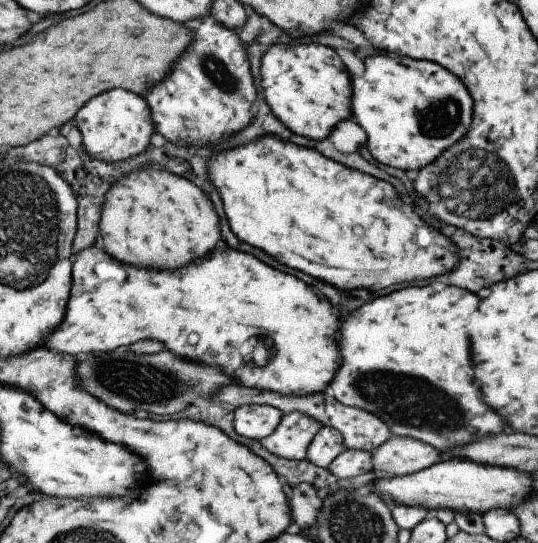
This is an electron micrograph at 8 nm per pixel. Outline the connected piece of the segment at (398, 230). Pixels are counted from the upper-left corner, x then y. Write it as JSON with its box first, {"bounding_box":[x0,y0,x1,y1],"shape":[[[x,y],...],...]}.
{"bounding_box":[205,136,459,290],"shape":[[[261,136],[261,138],[255,138],[243,146],[237,146],[237,148],[229,148],[229,150],[223,150],[223,152],[217,152],[213,154],[207,162],[205,162],[205,170],[207,170],[207,178],[209,182],[215,186],[217,194],[221,196],[221,202],[223,202],[223,210],[225,210],[225,216],[227,216],[227,222],[229,222],[229,228],[231,232],[241,240],[241,242],[247,242],[255,248],[261,248],[263,252],[267,252],[271,258],[275,258],[279,264],[285,264],[289,266],[291,270],[301,270],[325,284],[331,284],[339,290],[353,290],[353,288],[373,288],[377,286],[379,288],[387,288],[391,284],[401,284],[401,282],[413,282],[413,284],[422,284],[432,278],[435,278],[437,274],[443,276],[443,274],[449,274],[457,262],[459,262],[459,256],[457,256],[457,248],[451,240],[447,240],[439,230],[431,228],[423,216],[419,214],[413,214],[413,210],[409,208],[409,205],[401,204],[399,198],[395,196],[395,190],[386,181],[377,179],[369,174],[360,172],[358,170],[351,169],[345,165],[333,162],[329,158],[325,158],[323,154],[319,154],[317,150],[313,148],[305,148],[304,146],[297,146],[291,144],[291,142],[283,142],[277,136]]]}

